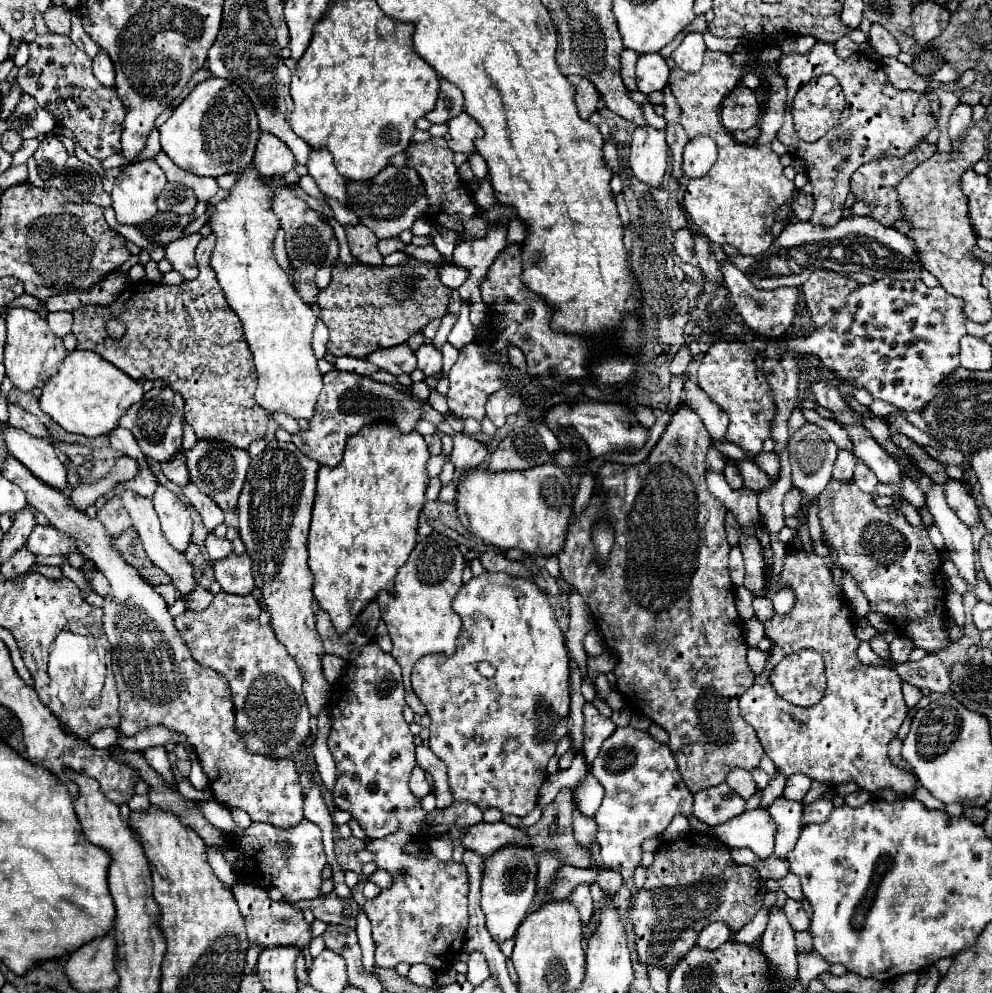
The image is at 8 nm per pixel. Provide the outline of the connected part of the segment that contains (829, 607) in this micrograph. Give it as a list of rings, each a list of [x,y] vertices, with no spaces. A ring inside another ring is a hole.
[[[787,549],[787,557],[783,561],[783,569],[777,581],[779,587],[789,587],[795,593],[795,607],[787,615],[773,615],[769,621],[765,621],[765,637],[771,641],[771,647],[767,651],[767,667],[761,675],[757,675],[753,689],[749,689],[741,699],[741,711],[745,715],[745,721],[757,731],[757,737],[765,749],[765,755],[775,763],[775,767],[785,775],[805,773],[815,781],[821,783],[847,783],[855,781],[861,789],[875,793],[879,789],[891,787],[899,795],[907,795],[917,787],[917,779],[909,771],[901,771],[895,767],[887,755],[889,741],[897,735],[903,719],[907,717],[907,707],[901,695],[901,677],[897,671],[885,665],[867,665],[857,659],[857,647],[859,639],[853,633],[853,613],[843,597],[843,593],[833,583],[831,575],[831,563],[819,555],[807,555],[803,549]],[[801,649],[815,649],[823,655],[825,667],[827,667],[827,691],[813,709],[801,709],[793,707],[785,699],[781,699],[773,687],[769,687],[769,671],[775,667],[775,663],[781,661],[781,657],[801,651]]]

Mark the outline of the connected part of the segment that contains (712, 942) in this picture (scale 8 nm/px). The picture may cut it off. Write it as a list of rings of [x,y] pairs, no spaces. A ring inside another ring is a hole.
[[[711,923],[709,927],[705,927],[697,939],[697,945],[707,949],[707,951],[715,951],[719,949],[723,943],[727,943],[731,931],[725,927],[725,923]]]

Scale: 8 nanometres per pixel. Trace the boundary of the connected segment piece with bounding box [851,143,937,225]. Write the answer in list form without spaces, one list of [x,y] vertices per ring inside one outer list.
[[[921,143],[917,147],[917,151],[905,155],[905,157],[885,157],[885,159],[877,159],[871,163],[865,163],[861,169],[857,169],[851,177],[851,193],[855,195],[855,205],[851,207],[851,213],[855,215],[867,215],[877,219],[883,225],[891,225],[893,221],[901,219],[901,205],[897,203],[897,183],[919,163],[923,163],[925,159],[929,159],[929,155],[935,153],[935,145],[929,143]]]

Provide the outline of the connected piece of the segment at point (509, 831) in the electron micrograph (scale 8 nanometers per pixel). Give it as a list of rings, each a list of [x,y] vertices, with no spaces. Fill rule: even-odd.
[[[501,821],[499,823],[477,823],[469,827],[467,833],[461,837],[463,847],[481,857],[489,857],[497,853],[499,847],[511,841],[529,843],[529,837],[521,827],[511,827]]]

